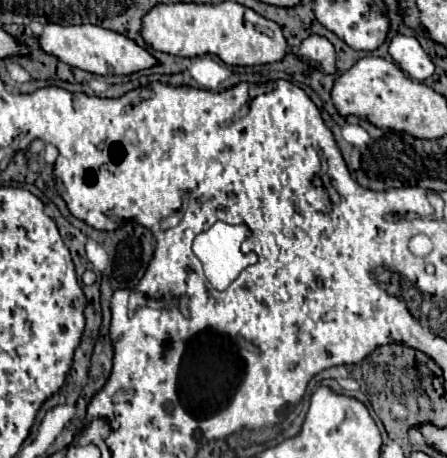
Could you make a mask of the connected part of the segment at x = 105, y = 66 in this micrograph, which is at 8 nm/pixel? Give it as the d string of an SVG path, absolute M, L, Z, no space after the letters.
M48 24L44 26L42 34L38 36L38 44L40 48L50 54L56 56L60 62L88 70L92 74L132 74L144 68L150 68L156 64L156 58L146 52L144 48L140 48L136 42L128 40L122 34L116 34L112 30L94 26L94 24L80 24L80 26L60 26L60 24Z

